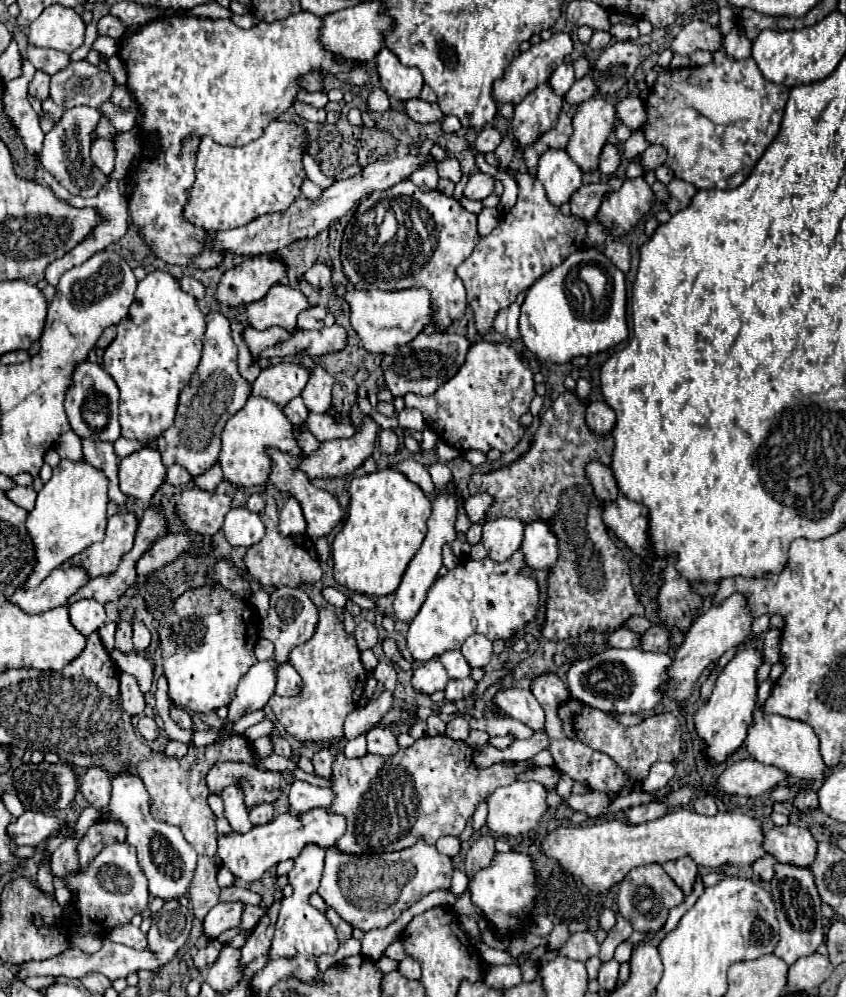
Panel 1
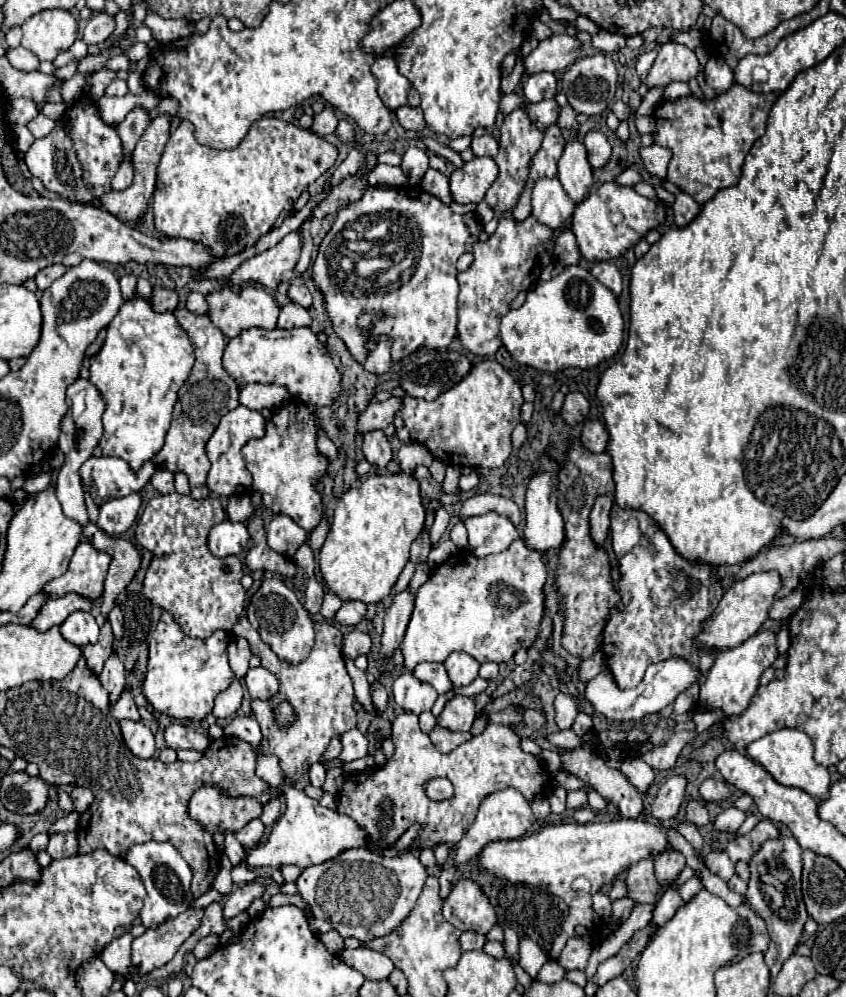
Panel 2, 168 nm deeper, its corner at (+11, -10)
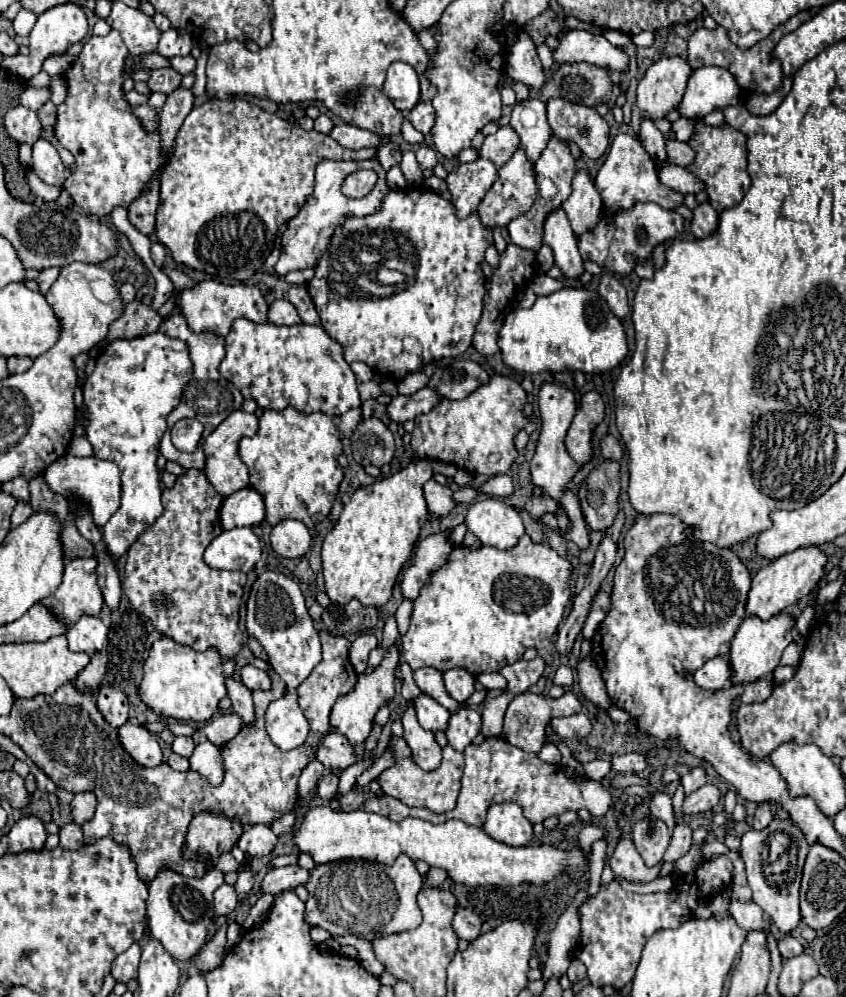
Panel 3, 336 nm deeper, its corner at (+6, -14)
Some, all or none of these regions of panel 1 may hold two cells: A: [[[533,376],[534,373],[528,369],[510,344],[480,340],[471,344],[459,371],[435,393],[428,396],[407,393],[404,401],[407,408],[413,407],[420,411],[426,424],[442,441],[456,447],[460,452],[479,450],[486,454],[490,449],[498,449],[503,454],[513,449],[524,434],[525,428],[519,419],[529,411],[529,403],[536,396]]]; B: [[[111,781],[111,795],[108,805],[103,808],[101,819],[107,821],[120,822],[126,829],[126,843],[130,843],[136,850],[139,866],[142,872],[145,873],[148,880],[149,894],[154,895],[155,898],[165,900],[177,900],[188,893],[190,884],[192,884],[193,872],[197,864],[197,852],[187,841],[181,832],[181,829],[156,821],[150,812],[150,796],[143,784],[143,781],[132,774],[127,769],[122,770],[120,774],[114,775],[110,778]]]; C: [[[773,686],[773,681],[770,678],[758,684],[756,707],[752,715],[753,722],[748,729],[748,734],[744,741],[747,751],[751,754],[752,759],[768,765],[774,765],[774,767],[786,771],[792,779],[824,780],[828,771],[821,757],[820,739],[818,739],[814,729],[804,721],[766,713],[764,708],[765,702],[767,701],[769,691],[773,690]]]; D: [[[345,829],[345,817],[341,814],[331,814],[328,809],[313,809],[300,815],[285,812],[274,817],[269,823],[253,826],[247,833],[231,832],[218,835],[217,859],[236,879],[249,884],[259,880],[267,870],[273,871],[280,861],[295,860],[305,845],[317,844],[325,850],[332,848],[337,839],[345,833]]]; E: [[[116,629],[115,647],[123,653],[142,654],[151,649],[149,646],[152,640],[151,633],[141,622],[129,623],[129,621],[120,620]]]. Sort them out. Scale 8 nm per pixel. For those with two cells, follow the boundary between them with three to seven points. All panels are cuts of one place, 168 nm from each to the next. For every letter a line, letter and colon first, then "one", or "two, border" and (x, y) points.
A: one
B: one
C: one
D: one
E: two, border (132, 623), (131, 639), (134, 651)

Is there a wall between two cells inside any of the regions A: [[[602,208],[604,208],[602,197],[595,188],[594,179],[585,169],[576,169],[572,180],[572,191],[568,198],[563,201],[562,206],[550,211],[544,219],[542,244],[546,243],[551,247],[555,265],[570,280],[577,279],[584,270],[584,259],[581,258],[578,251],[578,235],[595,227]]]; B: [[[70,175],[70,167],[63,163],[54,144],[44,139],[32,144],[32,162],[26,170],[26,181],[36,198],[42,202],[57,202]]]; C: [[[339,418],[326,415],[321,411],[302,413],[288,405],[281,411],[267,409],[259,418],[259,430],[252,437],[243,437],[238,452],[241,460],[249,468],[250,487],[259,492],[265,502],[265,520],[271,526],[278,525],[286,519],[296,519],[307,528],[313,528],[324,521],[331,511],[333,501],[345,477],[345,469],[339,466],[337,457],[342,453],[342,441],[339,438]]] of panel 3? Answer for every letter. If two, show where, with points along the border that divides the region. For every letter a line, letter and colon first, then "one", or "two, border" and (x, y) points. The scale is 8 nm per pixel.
A: two, border (562, 205), (568, 216), (570, 227), (577, 236)
B: two, border (29, 168), (44, 182), (62, 186)
C: one

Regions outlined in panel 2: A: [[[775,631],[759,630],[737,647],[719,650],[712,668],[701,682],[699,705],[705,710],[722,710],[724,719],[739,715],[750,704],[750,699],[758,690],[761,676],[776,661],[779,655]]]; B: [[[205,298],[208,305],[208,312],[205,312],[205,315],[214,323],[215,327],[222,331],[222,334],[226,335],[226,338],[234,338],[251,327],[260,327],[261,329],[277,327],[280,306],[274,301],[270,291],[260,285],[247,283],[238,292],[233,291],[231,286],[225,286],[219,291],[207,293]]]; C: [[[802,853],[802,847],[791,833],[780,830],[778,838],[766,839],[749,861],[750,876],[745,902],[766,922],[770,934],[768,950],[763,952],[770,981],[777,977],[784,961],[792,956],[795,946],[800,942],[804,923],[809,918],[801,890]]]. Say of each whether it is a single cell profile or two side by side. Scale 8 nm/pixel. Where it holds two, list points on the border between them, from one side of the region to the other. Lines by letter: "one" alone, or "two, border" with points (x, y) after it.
A: one
B: one
C: one

